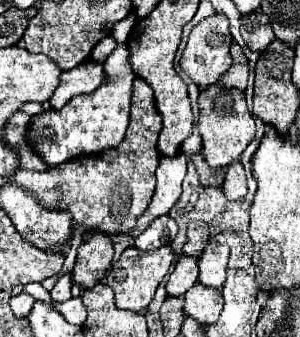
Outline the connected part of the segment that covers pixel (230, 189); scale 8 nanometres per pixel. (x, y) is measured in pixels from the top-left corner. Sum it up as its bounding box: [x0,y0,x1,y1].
[223,160,247,200]

